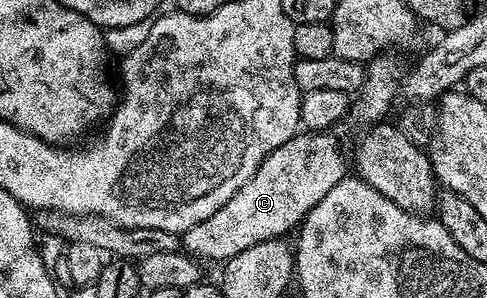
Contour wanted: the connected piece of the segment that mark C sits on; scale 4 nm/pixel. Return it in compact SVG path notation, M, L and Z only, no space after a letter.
M334 131L295 133L288 143L276 147L276 151L263 159L244 187L240 187L216 215L187 231L185 252L198 259L211 257L217 263L225 263L256 243L285 238L285 233L289 229L297 230L312 207L347 176L346 161L348 165L347 154L346 157L342 154L342 141Z

